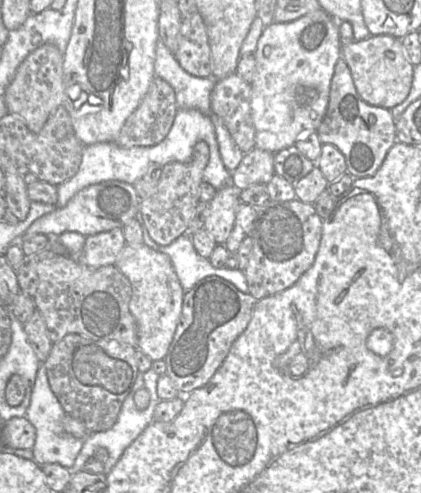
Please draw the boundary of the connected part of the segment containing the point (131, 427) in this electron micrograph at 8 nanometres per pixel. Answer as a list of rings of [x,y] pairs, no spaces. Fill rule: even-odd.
[[[152,368],[144,373],[143,385],[148,391],[150,396],[149,405],[146,409],[140,410],[136,407],[134,402],[134,396],[137,392],[131,392],[125,398],[121,410],[119,412],[116,423],[113,427],[107,431],[89,434],[84,440],[82,449],[77,455],[75,462],[71,468],[69,468],[71,476],[72,474],[84,471],[83,467],[87,460],[93,457],[96,448],[103,447],[108,451],[108,460],[104,463],[104,475],[108,475],[113,467],[116,465],[123,452],[131,445],[131,443],[145,430],[145,428],[154,421],[154,411],[158,403],[161,401],[157,395],[157,381],[159,375],[157,375]]]

